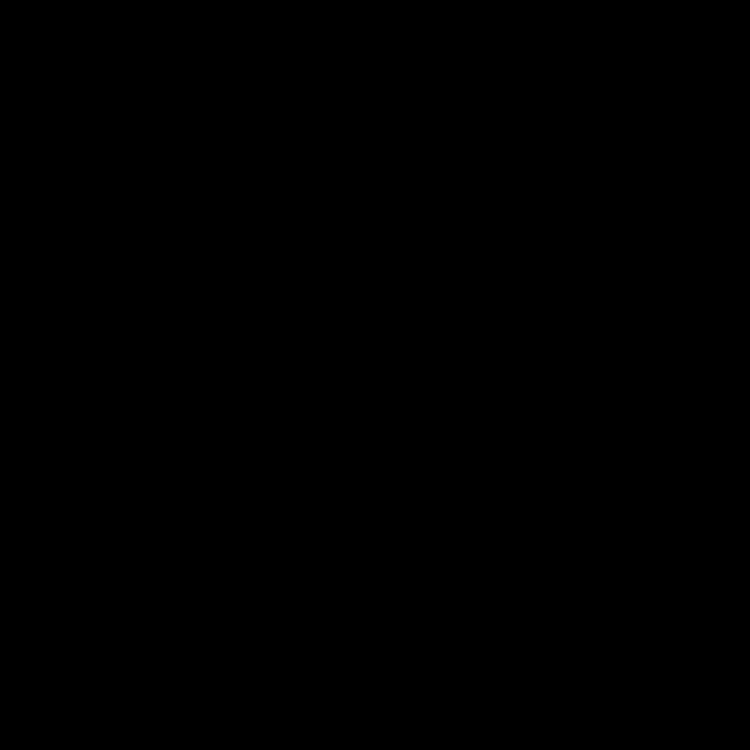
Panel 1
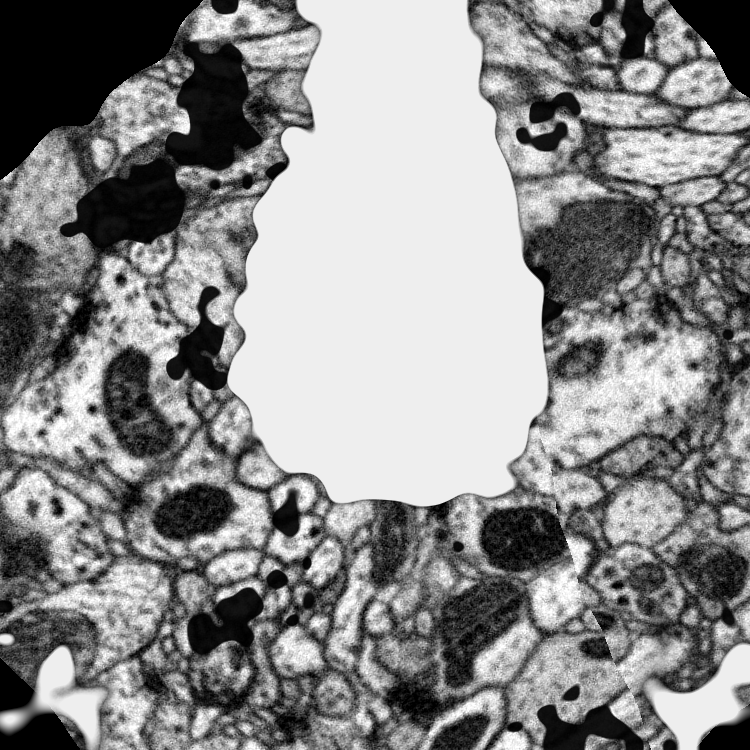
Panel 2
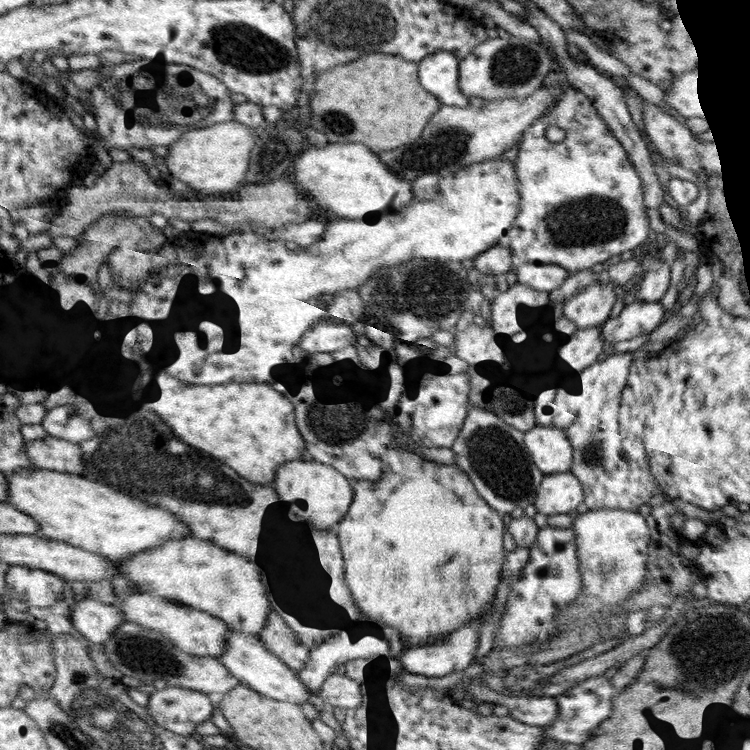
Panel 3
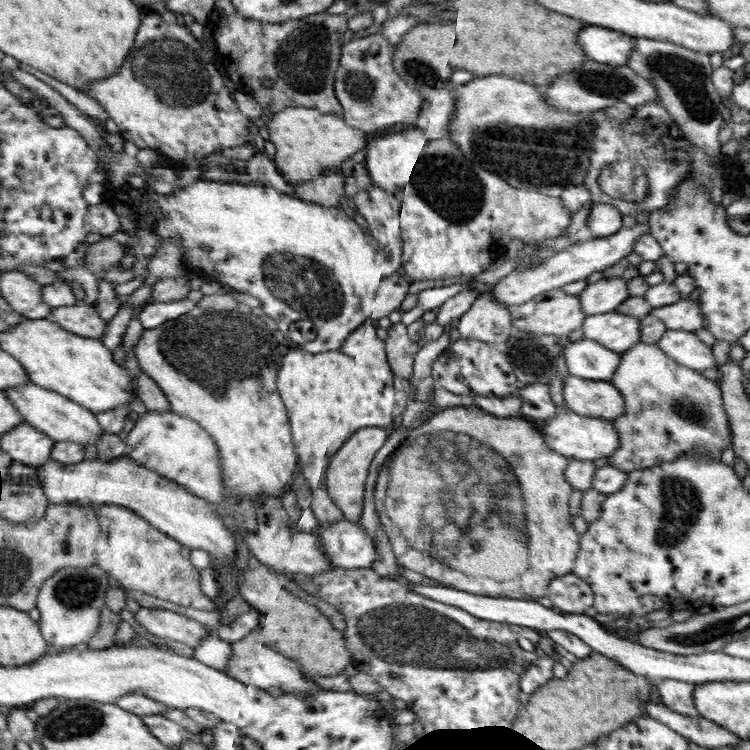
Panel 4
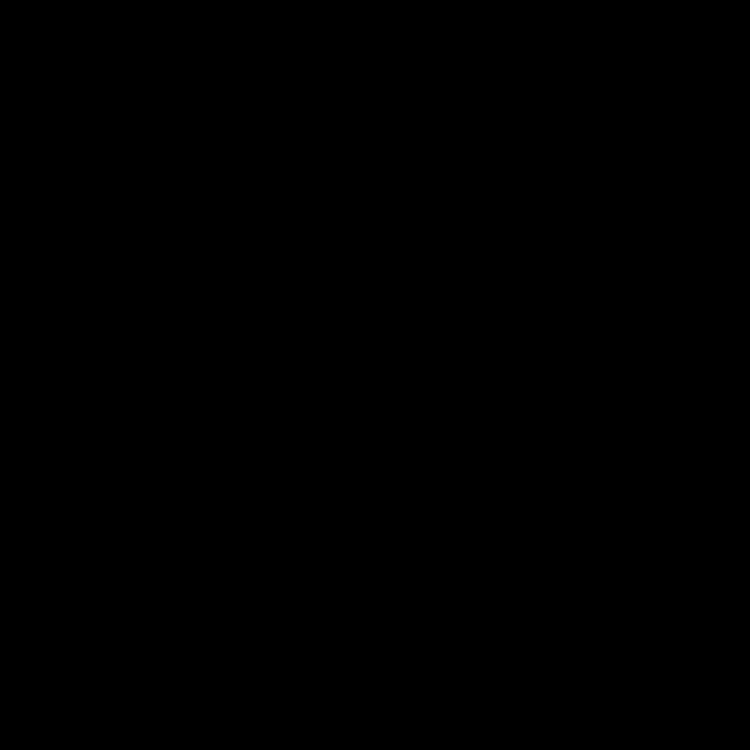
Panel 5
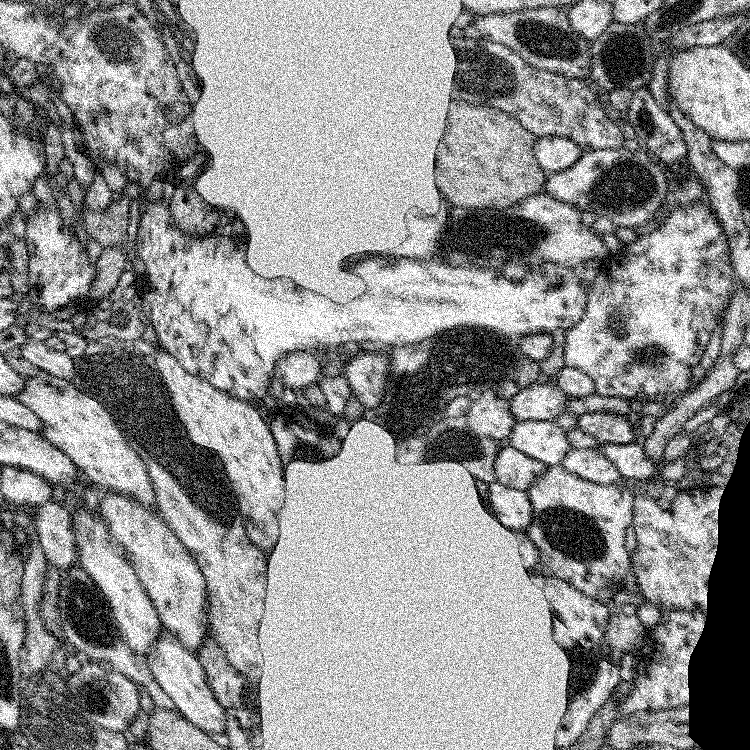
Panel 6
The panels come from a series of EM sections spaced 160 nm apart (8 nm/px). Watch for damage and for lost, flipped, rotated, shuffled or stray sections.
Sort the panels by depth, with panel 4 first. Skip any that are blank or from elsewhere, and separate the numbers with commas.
4, 2, 6, 3

